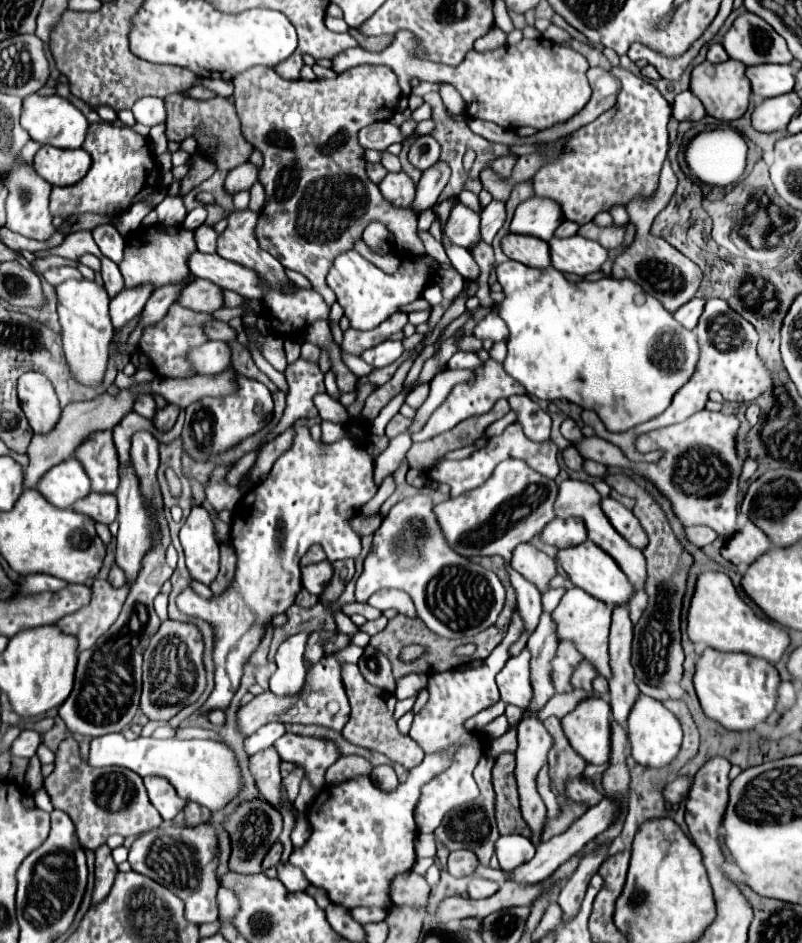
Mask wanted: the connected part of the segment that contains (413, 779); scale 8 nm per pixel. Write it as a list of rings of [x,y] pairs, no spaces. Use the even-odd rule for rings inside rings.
[[[450,748],[448,752],[442,752],[442,754],[426,756],[422,766],[416,766],[410,772],[408,780],[402,786],[398,786],[394,792],[380,790],[366,776],[348,780],[340,786],[324,788],[306,812],[312,834],[302,848],[296,848],[292,852],[290,862],[304,872],[304,876],[308,878],[310,884],[314,884],[318,888],[324,888],[328,892],[328,898],[330,898],[332,904],[344,906],[348,910],[352,910],[356,906],[376,906],[376,908],[382,908],[382,910],[392,908],[392,900],[390,900],[392,880],[398,874],[408,872],[416,862],[414,838],[416,838],[418,830],[416,830],[416,822],[414,822],[414,806],[418,802],[420,788],[430,778],[434,778],[434,774],[446,770],[446,766],[452,762],[452,752],[454,752],[454,748]]]

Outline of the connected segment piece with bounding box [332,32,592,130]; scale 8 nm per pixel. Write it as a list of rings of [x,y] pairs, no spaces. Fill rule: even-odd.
[[[398,32],[394,44],[376,54],[362,48],[344,50],[344,54],[334,56],[332,70],[340,74],[358,64],[386,64],[396,72],[404,96],[408,96],[410,78],[420,78],[426,82],[448,82],[464,98],[466,114],[470,118],[488,120],[502,128],[552,128],[554,124],[562,124],[578,114],[588,104],[592,94],[586,78],[586,58],[568,46],[554,44],[544,38],[520,40],[514,46],[502,46],[482,54],[470,50],[458,66],[442,66],[414,58],[414,50],[416,38],[410,32]]]

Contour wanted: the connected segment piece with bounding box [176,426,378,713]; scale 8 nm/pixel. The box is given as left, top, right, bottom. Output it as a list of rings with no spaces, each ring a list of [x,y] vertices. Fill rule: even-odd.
[[[296,426],[294,448],[274,462],[266,482],[242,496],[232,520],[232,546],[238,554],[238,568],[230,588],[212,600],[200,598],[194,590],[184,590],[176,598],[184,614],[204,618],[216,630],[216,688],[200,713],[225,710],[232,702],[244,664],[260,642],[262,628],[272,616],[286,612],[302,590],[300,558],[312,544],[320,544],[332,562],[360,554],[360,536],[352,530],[350,518],[378,490],[372,482],[373,471],[374,459],[364,448],[360,430],[354,428],[350,436],[326,446],[314,442],[306,426]]]

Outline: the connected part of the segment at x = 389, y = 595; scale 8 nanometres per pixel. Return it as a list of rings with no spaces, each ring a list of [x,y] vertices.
[[[380,590],[376,592],[370,600],[370,606],[374,608],[396,608],[398,614],[404,614],[408,618],[416,618],[416,610],[414,610],[414,602],[412,598],[402,592],[402,590]]]

